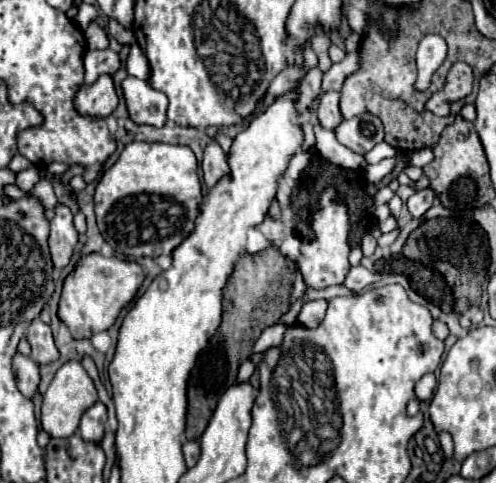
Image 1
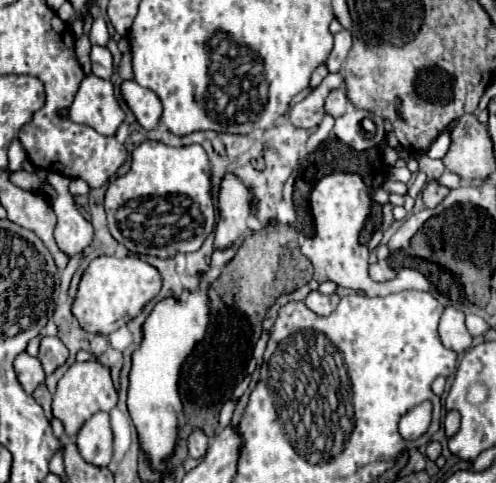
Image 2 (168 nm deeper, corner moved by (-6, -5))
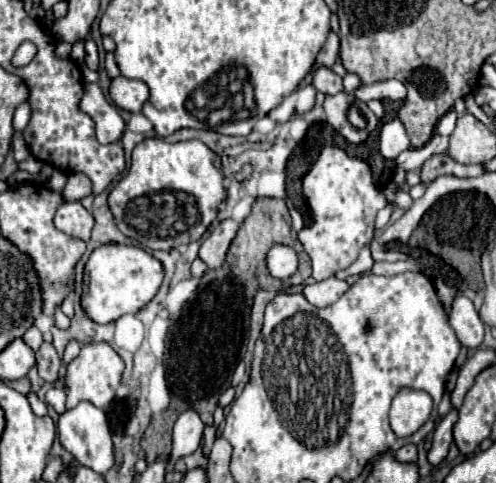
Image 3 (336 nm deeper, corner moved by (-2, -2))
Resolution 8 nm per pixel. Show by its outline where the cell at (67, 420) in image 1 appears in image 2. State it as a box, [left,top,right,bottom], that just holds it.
[52,362,118,436]

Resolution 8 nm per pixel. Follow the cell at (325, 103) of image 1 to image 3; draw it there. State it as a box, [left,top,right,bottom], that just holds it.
[312,67,342,95]

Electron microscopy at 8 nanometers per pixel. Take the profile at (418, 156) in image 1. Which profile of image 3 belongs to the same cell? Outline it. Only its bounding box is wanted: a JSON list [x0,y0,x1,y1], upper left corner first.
[436,109,456,135]

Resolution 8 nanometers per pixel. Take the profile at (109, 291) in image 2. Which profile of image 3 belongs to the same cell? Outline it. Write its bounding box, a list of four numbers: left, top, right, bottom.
[82,243,164,323]

